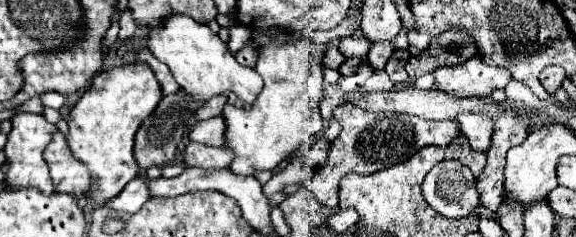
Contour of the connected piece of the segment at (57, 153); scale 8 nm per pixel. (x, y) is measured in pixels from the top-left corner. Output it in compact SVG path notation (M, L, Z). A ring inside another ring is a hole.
M62 133L54 135L54 141L46 147L44 153L50 165L50 177L54 189L58 193L72 193L78 197L80 209L84 209L87 199L86 194L90 189L90 173L86 171L84 163L78 163L74 155L70 155L68 143Z

